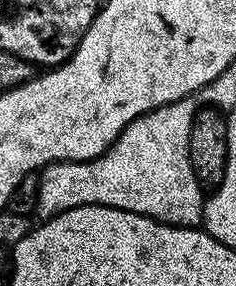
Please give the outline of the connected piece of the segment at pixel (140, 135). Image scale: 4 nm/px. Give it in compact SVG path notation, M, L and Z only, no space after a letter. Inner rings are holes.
M193 97L179 98L177 102L142 114L138 117L137 124L124 127L118 139L91 162L50 163L41 171L38 179L36 214L40 216L39 219L54 218L60 212L77 206L111 206L154 218L165 226L201 227L204 188L196 180L188 156L188 140L196 113L194 101Z

